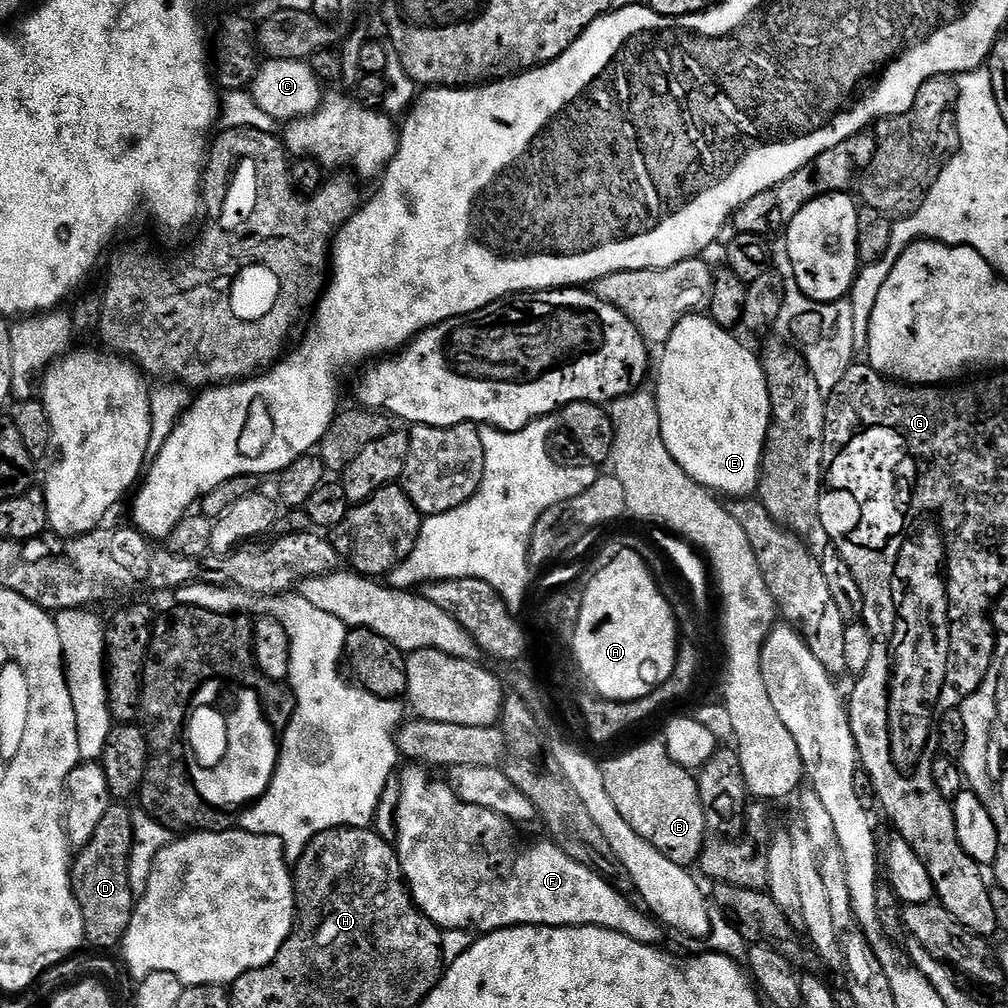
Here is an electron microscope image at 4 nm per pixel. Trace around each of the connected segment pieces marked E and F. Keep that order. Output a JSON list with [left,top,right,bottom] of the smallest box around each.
[[654,312,774,498],[398,767,665,944]]

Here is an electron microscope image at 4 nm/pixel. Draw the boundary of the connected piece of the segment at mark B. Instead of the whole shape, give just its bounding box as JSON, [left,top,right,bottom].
[603,743,709,866]

